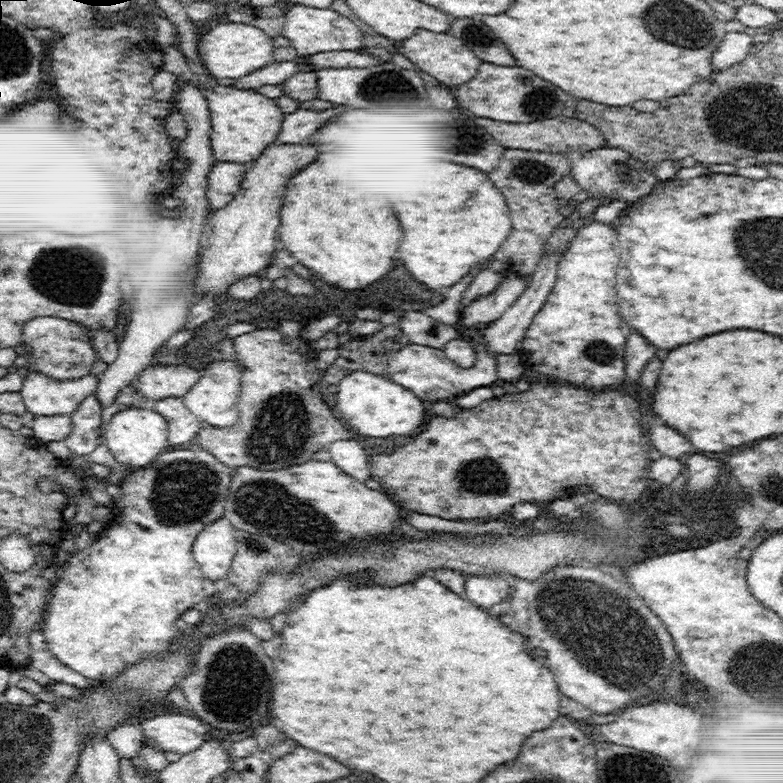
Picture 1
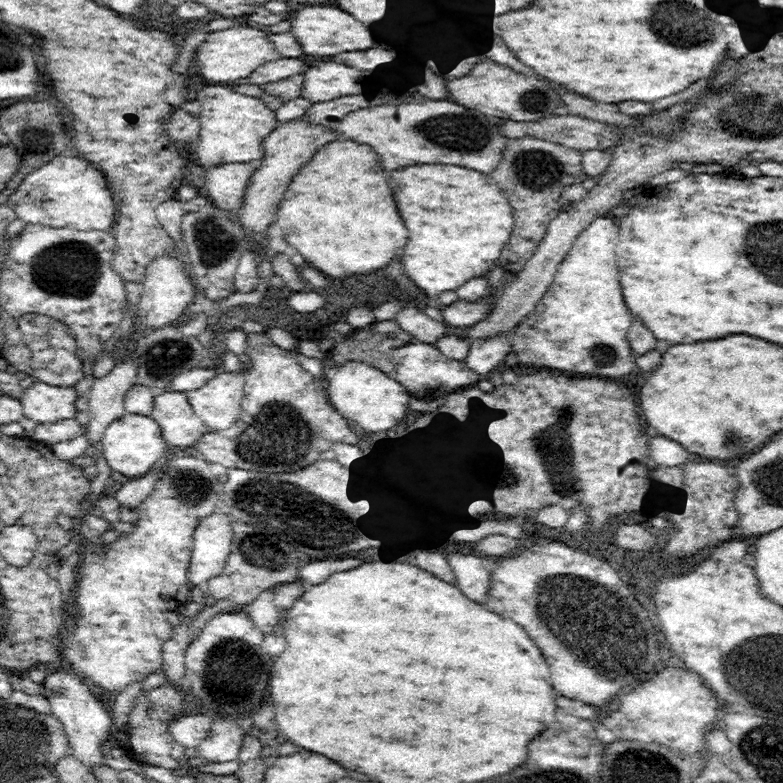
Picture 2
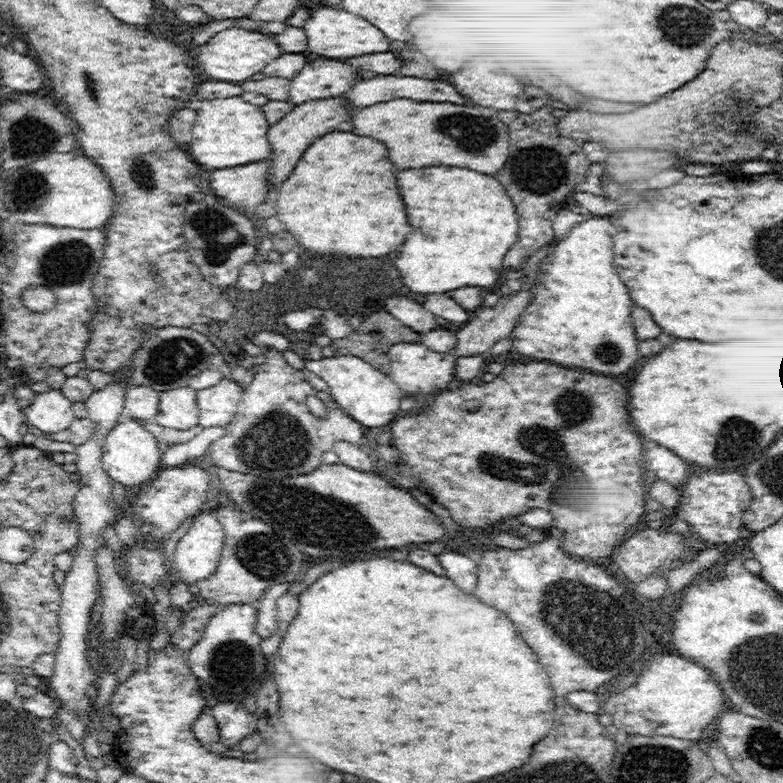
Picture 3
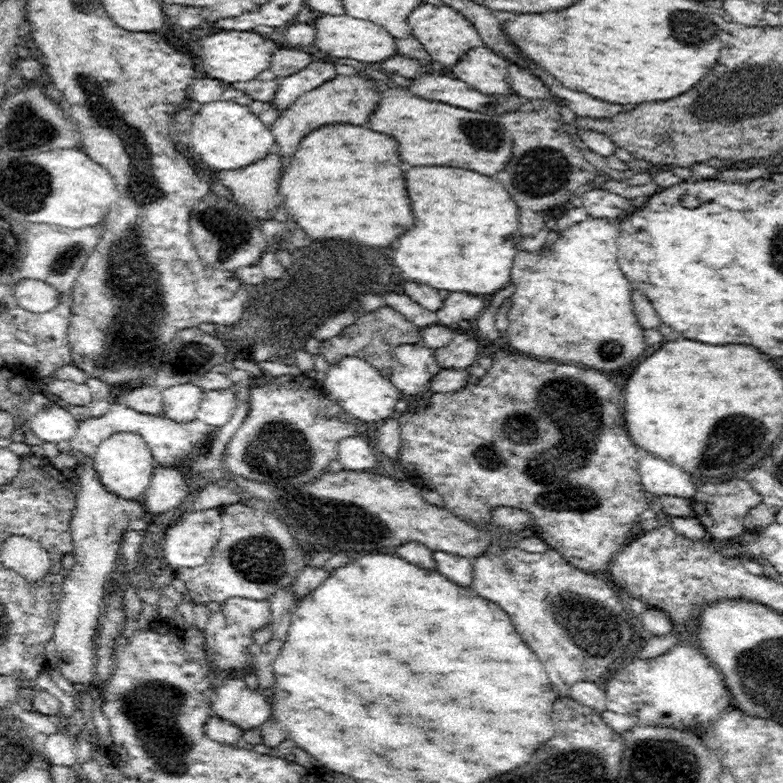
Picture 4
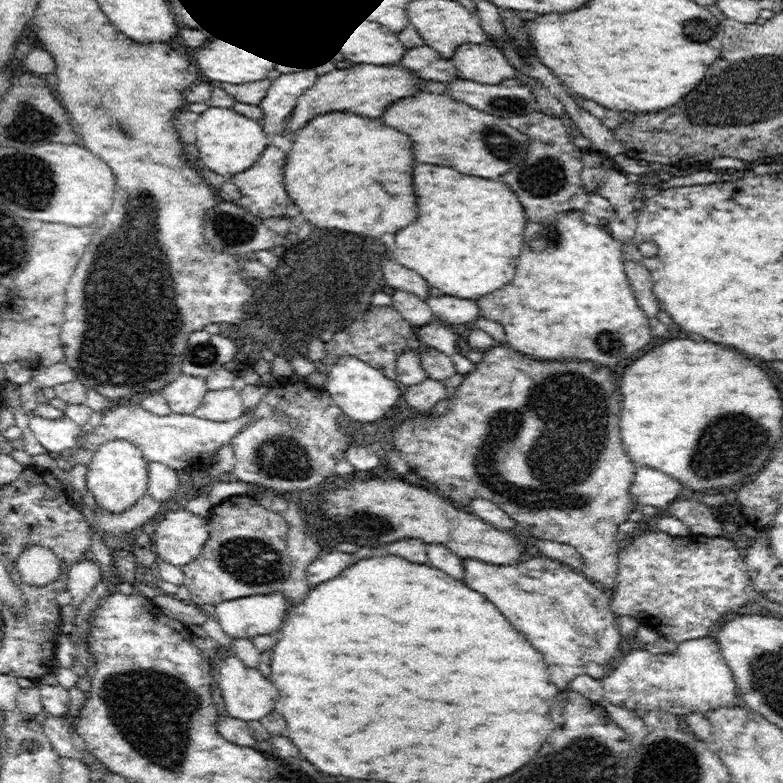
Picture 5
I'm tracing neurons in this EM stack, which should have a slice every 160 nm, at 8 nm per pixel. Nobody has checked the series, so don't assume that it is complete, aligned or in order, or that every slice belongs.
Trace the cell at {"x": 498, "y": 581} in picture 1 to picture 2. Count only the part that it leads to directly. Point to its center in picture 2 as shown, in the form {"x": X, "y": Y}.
{"x": 473, "y": 578}

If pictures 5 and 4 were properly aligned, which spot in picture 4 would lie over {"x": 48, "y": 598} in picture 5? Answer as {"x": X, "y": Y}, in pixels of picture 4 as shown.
{"x": 48, "y": 598}

